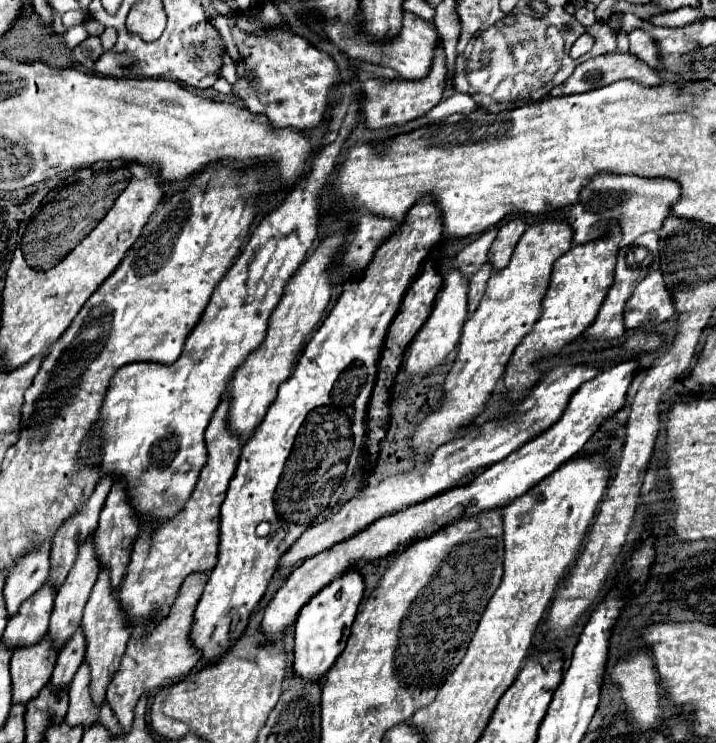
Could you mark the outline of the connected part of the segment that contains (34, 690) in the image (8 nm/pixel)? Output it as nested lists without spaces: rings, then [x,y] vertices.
[[[47,638],[35,646],[35,650],[19,650],[11,656],[11,694],[13,704],[27,704],[35,698],[43,686],[47,686],[57,654],[47,650]]]

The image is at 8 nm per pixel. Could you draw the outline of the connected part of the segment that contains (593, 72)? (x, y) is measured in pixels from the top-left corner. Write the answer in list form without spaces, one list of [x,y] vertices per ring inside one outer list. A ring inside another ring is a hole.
[[[611,52],[601,54],[597,58],[589,58],[575,68],[575,72],[559,86],[551,90],[551,96],[567,96],[567,94],[583,94],[617,80],[631,78],[641,82],[643,86],[659,86],[661,78],[655,68],[647,62],[639,60],[635,54]]]

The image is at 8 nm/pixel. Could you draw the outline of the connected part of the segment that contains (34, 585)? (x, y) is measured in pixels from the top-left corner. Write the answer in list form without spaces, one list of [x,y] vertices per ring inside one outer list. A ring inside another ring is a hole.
[[[47,546],[47,550],[35,550],[35,554],[27,554],[27,558],[19,558],[19,566],[15,566],[15,570],[7,576],[3,598],[9,618],[17,614],[23,600],[33,596],[39,586],[45,584],[49,550],[51,546]]]

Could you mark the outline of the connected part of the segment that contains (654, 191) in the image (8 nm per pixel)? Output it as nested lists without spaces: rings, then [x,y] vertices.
[[[599,174],[589,186],[581,190],[577,204],[573,206],[569,224],[573,226],[573,242],[589,242],[603,234],[601,220],[617,220],[631,230],[631,242],[645,232],[657,232],[665,218],[671,214],[671,206],[679,200],[681,186],[669,178],[639,178],[639,176],[609,176]]]

